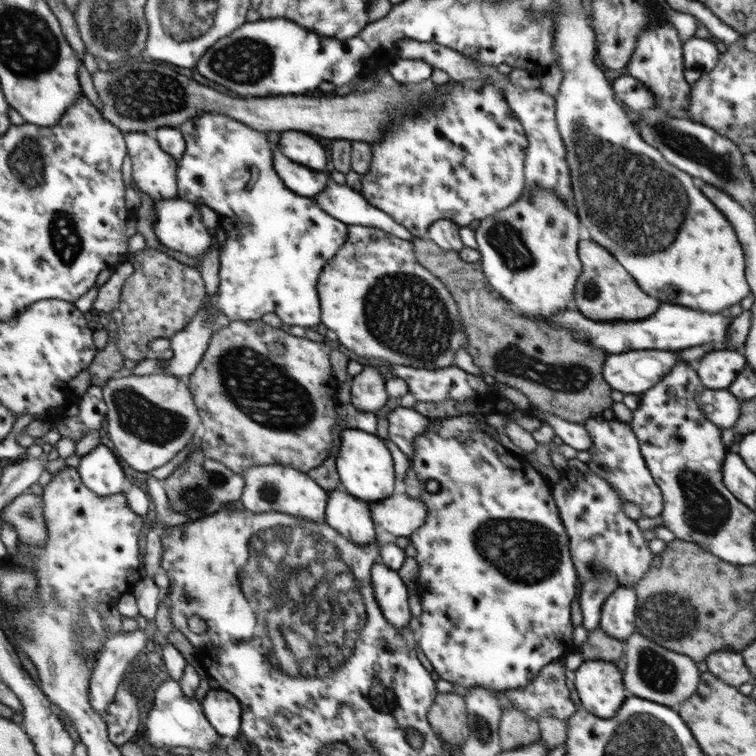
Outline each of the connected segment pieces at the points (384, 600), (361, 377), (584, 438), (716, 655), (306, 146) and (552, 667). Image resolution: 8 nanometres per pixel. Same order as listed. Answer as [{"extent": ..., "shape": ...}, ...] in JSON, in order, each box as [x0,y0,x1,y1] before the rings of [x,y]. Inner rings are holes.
[{"extent":[371,560,411,629],"shape":[[[378,560],[372,565],[371,579],[374,596],[386,620],[398,629],[409,626],[408,594],[411,590],[402,582],[397,570]]]},{"extent":[348,366,388,413],"shape":[[[363,366],[362,371],[352,377],[349,386],[351,399],[348,408],[351,411],[376,413],[388,400],[385,379],[374,366]]]},{"extent":[533,411,592,450],"shape":[[[533,411],[536,418],[543,423],[548,423],[554,429],[555,435],[560,436],[564,444],[572,446],[576,450],[589,450],[592,448],[592,437],[583,423],[570,422],[563,418],[558,418],[554,414],[544,414],[544,412]]]},{"extent":[705,651,754,687],"shape":[[[714,651],[709,653],[705,661],[708,671],[730,686],[739,687],[754,679],[744,663],[744,657],[736,651]]]},{"extent":[278,131,328,174],"shape":[[[300,131],[282,132],[278,146],[280,151],[295,163],[308,167],[318,174],[326,172],[328,166],[326,150],[321,143],[318,144],[312,134]]]},{"extent":[505,659,578,720],"shape":[[[561,659],[546,664],[530,684],[505,692],[510,707],[518,707],[532,720],[540,715],[570,719],[578,711],[570,698],[570,676]]]}]

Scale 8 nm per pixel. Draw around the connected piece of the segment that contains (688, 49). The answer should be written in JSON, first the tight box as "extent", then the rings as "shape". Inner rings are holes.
{"extent":[683,37,720,86],"shape":[[[692,37],[683,42],[684,78],[692,86],[702,75],[708,74],[718,63],[720,52],[716,43],[705,38]]]}

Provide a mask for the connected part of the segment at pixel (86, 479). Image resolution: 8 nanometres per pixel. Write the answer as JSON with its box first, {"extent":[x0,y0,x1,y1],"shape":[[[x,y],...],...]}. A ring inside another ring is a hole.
{"extent":[77,444,126,496],"shape":[[[104,444],[81,456],[77,471],[81,481],[97,496],[123,493],[126,475],[118,456]]]}

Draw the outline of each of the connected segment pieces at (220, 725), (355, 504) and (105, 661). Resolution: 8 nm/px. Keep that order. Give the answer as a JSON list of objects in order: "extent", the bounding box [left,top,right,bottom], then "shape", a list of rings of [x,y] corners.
[{"extent":[201,688,242,737],"shape":[[[222,688],[210,689],[202,700],[201,710],[218,735],[235,737],[239,734],[242,708],[230,692]]]},{"extent":[326,490,376,543],"shape":[[[338,490],[328,492],[328,496],[326,523],[354,543],[374,543],[376,529],[369,503]]]},{"extent":[89,629,150,715],"shape":[[[136,629],[131,632],[110,633],[104,641],[104,648],[101,650],[92,670],[90,679],[89,704],[95,714],[101,715],[106,708],[114,701],[118,683],[122,681],[126,669],[138,654],[145,650],[146,643],[150,641],[145,630]]]}]

